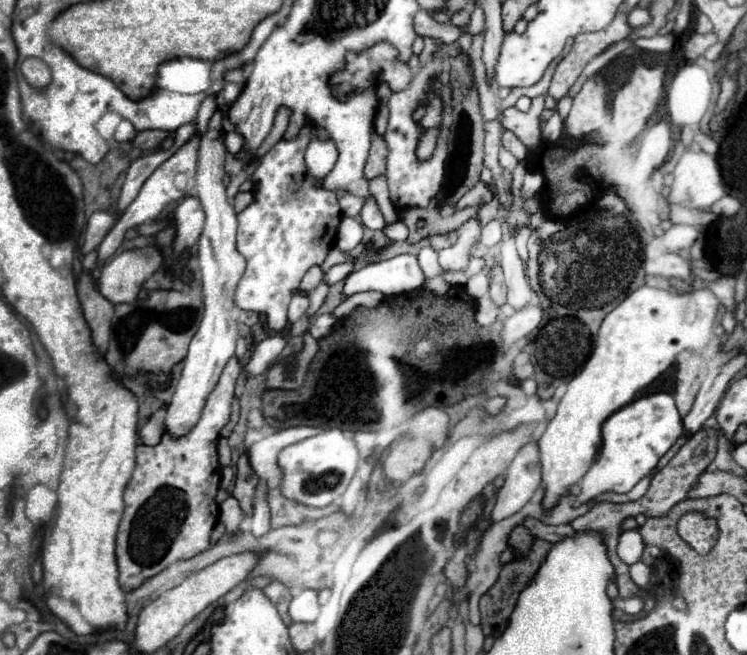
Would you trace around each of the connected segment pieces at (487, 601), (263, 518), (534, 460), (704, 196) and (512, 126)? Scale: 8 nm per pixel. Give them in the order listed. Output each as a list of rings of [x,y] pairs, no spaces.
[[[523,525],[515,527],[511,537],[509,537],[509,545],[515,547],[515,559],[507,565],[503,565],[503,571],[497,579],[497,583],[481,597],[481,603],[479,603],[479,609],[481,609],[481,629],[485,635],[491,635],[491,637],[499,637],[507,623],[509,623],[509,615],[513,613],[515,605],[517,605],[517,599],[519,599],[519,593],[535,579],[541,563],[545,561],[549,549],[553,547],[553,543],[549,541],[543,541],[539,537],[533,537]]]
[[[261,481],[257,485],[257,499],[255,499],[255,509],[253,509],[251,533],[255,537],[261,537],[269,529],[271,529],[271,513],[269,513],[269,503],[267,503],[267,483]]]
[[[531,441],[525,447],[521,447],[517,457],[511,461],[507,469],[507,479],[497,493],[497,503],[493,507],[491,521],[497,523],[521,511],[539,485],[541,485],[539,447],[535,441]]]
[[[685,151],[673,169],[669,205],[709,209],[723,195],[725,185],[715,157],[705,151]]]
[[[543,97],[533,99],[533,105],[527,113],[511,113],[510,107],[505,111],[503,127],[513,131],[521,143],[525,143],[529,149],[537,147],[541,143],[541,123],[539,117],[543,113]]]

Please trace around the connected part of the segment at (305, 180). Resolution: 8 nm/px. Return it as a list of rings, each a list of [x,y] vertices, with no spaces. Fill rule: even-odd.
[[[303,127],[297,139],[281,139],[259,163],[253,173],[255,201],[237,215],[237,251],[247,259],[247,271],[237,285],[235,303],[239,309],[257,311],[267,319],[267,327],[281,331],[287,325],[287,305],[309,267],[321,265],[331,249],[341,223],[337,195],[317,189],[315,179],[305,171],[305,147],[309,127]]]

